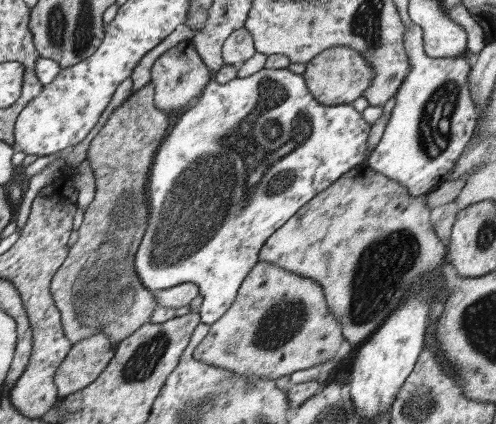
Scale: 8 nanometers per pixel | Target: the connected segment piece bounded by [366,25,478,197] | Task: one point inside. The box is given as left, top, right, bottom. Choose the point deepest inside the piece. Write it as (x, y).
(433, 119)

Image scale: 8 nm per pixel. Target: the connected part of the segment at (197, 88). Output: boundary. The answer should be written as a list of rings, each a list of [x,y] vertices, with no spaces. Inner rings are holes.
[[[182,40],[180,44],[166,50],[151,68],[151,81],[154,90],[154,106],[166,113],[179,114],[198,98],[206,86],[211,82],[213,74],[211,70],[198,59],[198,55],[191,51],[191,40]]]

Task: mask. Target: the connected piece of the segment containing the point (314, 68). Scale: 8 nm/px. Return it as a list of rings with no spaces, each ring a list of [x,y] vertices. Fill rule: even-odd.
[[[338,45],[320,52],[307,62],[302,76],[306,80],[308,90],[320,104],[338,106],[350,105],[356,98],[362,97],[364,90],[372,85],[376,71],[358,51],[346,45]]]

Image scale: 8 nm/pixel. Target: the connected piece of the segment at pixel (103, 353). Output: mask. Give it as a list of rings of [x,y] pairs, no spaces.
[[[96,334],[72,345],[65,362],[54,372],[58,397],[66,397],[94,382],[114,357],[117,347],[106,334]]]

